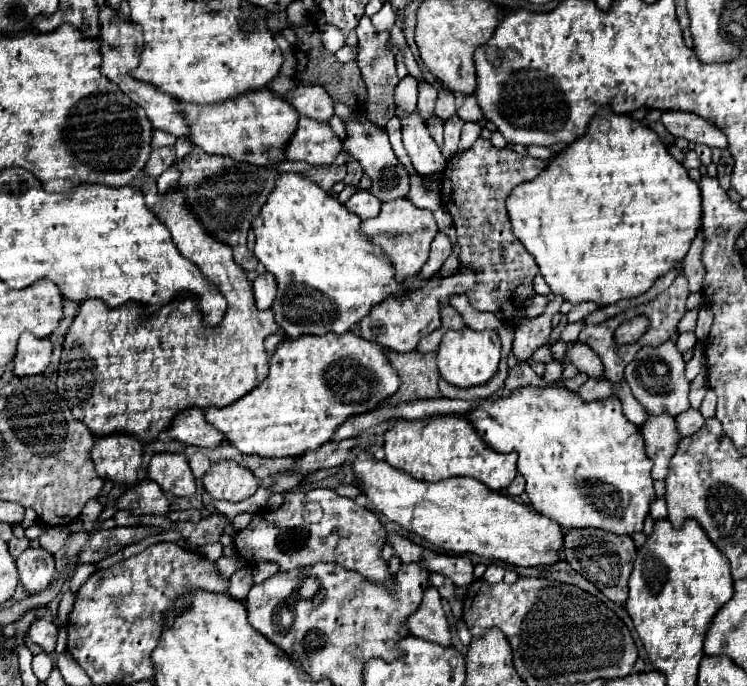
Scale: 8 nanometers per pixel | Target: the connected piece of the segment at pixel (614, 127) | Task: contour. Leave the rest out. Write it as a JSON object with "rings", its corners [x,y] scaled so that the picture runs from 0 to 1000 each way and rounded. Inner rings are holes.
{"rings":[[[806,157],[806,162],[791,175],[790,184],[779,201],[768,204],[760,216],[755,216],[742,230],[736,230],[731,236],[731,242],[726,245],[726,251],[715,262],[699,265],[691,274],[685,274],[683,286],[677,289],[677,303],[683,312],[688,344],[715,373],[715,379],[723,391],[723,399],[728,402],[728,408],[734,411],[734,417],[742,429],[755,431],[766,443],[793,437],[803,446],[814,446],[833,434],[849,434],[849,431],[865,426],[881,402],[892,399],[892,394],[897,394],[900,388],[913,382],[913,376],[918,373],[924,353],[937,329],[940,289],[937,289],[934,268],[921,257],[921,248],[908,233],[902,233],[902,227],[894,222],[894,216],[889,213],[889,207],[881,201],[881,195],[876,190],[865,187],[857,175],[849,175],[843,166],[822,166],[817,157]]]}

